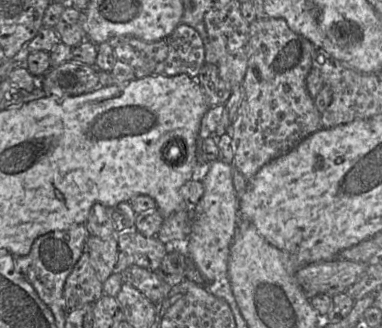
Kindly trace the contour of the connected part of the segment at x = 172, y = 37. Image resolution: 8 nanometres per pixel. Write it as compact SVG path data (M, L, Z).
M180 23L166 38L155 42L146 42L135 37L116 39L113 42L113 52L114 66L109 73L116 84L151 75L187 74L196 80L205 64L205 49L201 36L193 27L184 23Z

